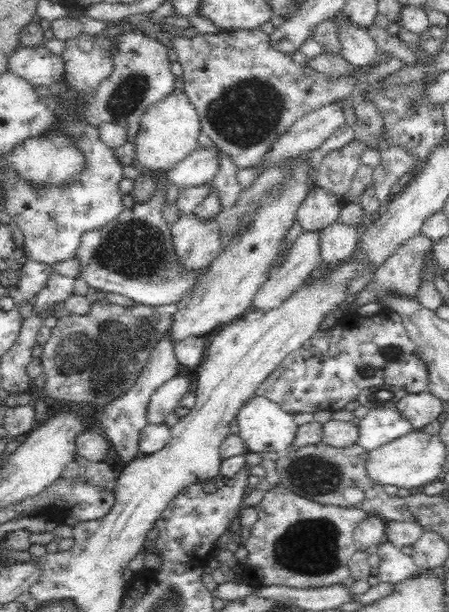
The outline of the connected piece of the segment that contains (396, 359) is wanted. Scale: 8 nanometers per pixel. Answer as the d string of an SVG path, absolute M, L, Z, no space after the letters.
M382 309L369 317L351 310L335 327L318 330L310 339L303 342L299 349L286 355L275 371L260 383L255 395L272 400L283 411L291 414L314 413L319 410L334 412L354 401L363 391L363 387L378 385L395 385L404 389L406 394L422 393L428 391L429 372L419 355L417 344L411 339L398 313Z

